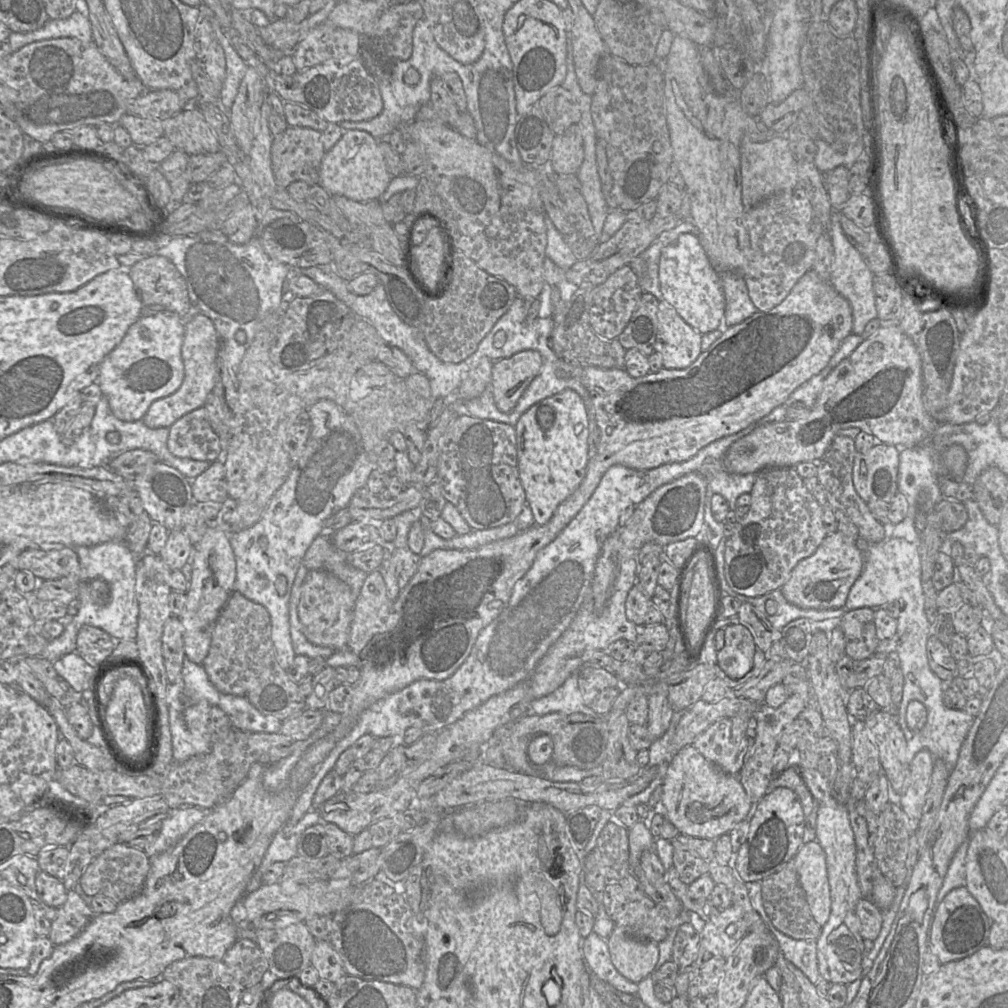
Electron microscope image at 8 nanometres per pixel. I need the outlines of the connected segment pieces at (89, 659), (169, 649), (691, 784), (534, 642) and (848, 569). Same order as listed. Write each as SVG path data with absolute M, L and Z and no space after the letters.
M84 625L78 632L76 652L93 668L106 660L116 647L116 640L99 627Z
M172 615L164 624L162 633L162 655L169 684L182 681L185 656L184 628L178 616Z
M692 745L682 748L668 764L662 787L661 811L655 812L662 812L665 819L683 835L715 841L745 820L752 807L738 776L731 776L719 770Z
M790 402L783 403L739 432L706 445L687 461L663 464L648 470L635 470L620 464L611 466L579 513L550 544L538 552L531 568L515 584L507 606L481 631L464 663L445 680L417 680L365 709L352 730L335 745L299 793L286 824L296 825L311 810L314 795L323 778L334 769L339 756L361 736L370 734L375 738L393 737L399 740L409 727L418 727L424 734L438 733L489 698L528 680L550 647L570 626L590 593L602 544L620 527L621 513L629 506L640 504L660 486L689 473L699 473L707 479L701 538L716 549L724 535L723 525L712 514L712 496L716 493L722 495L733 511L737 498L750 493L757 476L757 473L736 474L727 471L723 465L727 450L757 427L786 420L786 410L790 405Z
M836 531L827 535L811 556L796 564L788 581L780 589L788 602L800 608L840 608L844 606L862 569L863 556L855 542Z

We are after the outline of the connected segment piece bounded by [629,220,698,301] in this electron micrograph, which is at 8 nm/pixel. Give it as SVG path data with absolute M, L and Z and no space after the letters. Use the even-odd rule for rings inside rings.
M683 221L673 229L663 232L643 253L629 264L638 277L642 291L651 293L659 301L664 301L658 277L661 251L665 246L674 242L682 233L690 233L698 237L698 230L692 221Z

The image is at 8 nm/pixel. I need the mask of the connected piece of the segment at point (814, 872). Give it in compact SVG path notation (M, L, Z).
M817 841L803 844L793 858L811 915L822 928L831 912L826 855Z

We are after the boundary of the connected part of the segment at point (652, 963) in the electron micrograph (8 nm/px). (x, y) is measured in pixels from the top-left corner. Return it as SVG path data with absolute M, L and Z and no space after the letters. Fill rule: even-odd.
M615 926L606 941L614 967L629 981L638 983L655 971L659 958L658 943L628 937Z

